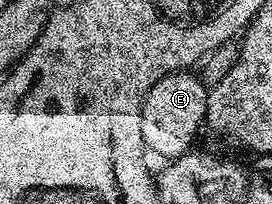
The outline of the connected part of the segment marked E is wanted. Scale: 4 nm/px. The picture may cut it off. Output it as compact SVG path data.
M184 69L174 71L172 75L161 77L143 102L141 113L141 137L143 146L152 156L160 155L163 161L178 159L196 146L195 138L199 135L199 127L204 126L207 117L208 84L198 74Z

